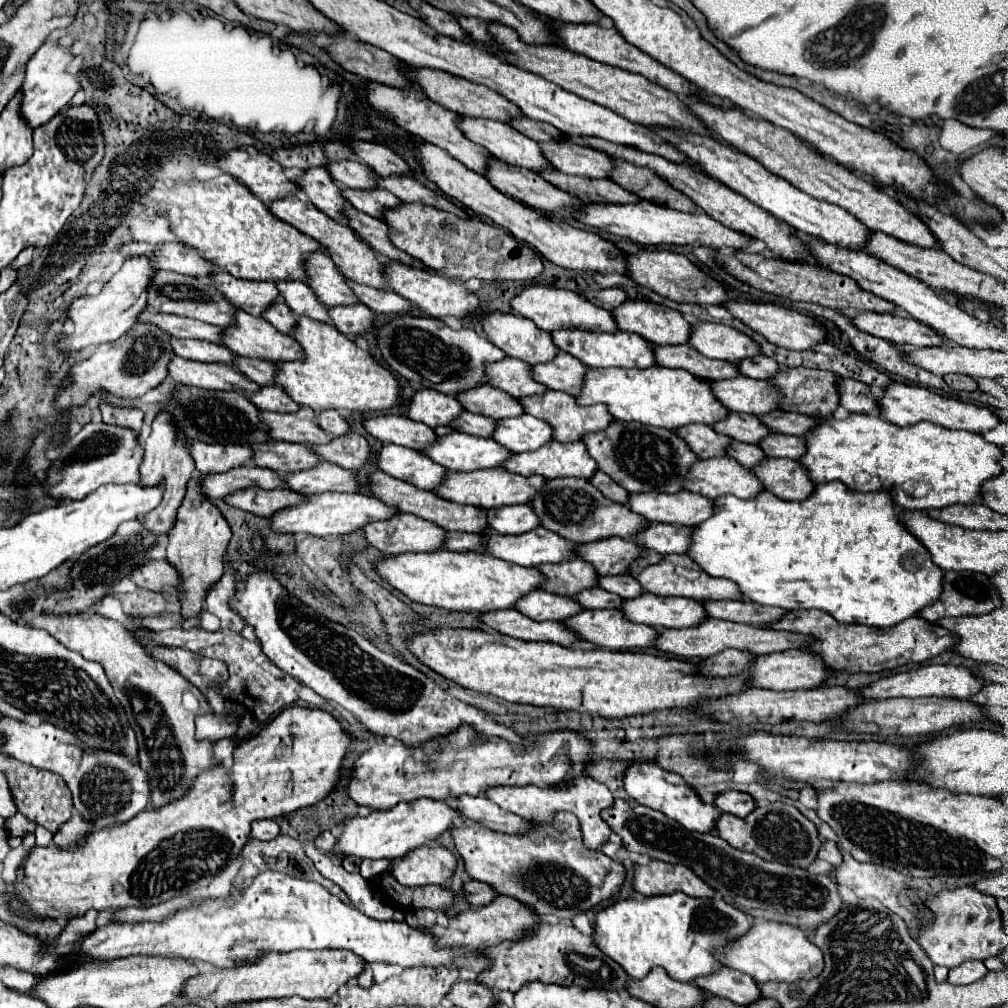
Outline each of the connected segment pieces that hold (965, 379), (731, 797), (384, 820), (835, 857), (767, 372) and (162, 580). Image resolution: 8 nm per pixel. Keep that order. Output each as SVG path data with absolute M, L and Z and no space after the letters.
M944 375L944 381L952 387L952 389L956 389L956 391L976 391L978 389L978 383L972 379L972 377L968 377L968 375Z
M722 791L714 803L720 807L720 811L736 817L746 817L756 807L754 797L742 791Z
M418 799L418 801L408 801L400 803L388 811L374 811L366 817L354 817L346 819L344 825L346 829L338 837L336 853L344 855L354 855L354 857L368 857L368 859L398 859L404 857L406 853L430 845L438 841L438 837L446 831L450 831L456 823L464 821L458 809L452 809L444 801L436 799Z
M824 841L822 847L818 849L818 857L826 859L830 865L840 865L840 861L842 861L842 855L834 841Z
M758 355L754 359L744 359L738 363L738 369L746 377L766 379L766 381L770 381L772 377L776 377L782 371L782 367L772 357L766 357L766 355Z
M150 561L130 573L130 577L138 587L150 591L162 591L166 585L178 585L180 581L178 569L174 569L174 565L170 565L168 561Z

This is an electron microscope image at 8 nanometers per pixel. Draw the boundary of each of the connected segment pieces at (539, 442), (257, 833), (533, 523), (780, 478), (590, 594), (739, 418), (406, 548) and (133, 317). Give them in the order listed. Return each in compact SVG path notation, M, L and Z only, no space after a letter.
M526 413L520 417L498 421L492 439L496 439L512 453L526 453L526 451L538 451L540 447L552 443L554 429L552 425L546 425L546 421L540 421Z
M260 819L252 823L252 837L254 839L262 839L262 841L270 841L280 833L280 827L274 819Z
M508 505L500 509L488 509L488 523L494 531L514 535L514 533L528 533L540 525L538 515L530 505Z
M768 459L754 467L754 473L766 489L780 499L802 501L816 489L816 483L812 483L804 465L792 459Z
M596 587L596 589L586 589L578 593L576 601L580 601L580 605L586 609L618 609L622 607L624 599L620 599L616 593Z
M730 413L730 417L714 425L714 431L742 443L760 443L764 437L772 435L772 429L766 429L766 425L758 421L758 417L746 413Z
M398 513L388 521L374 521L364 527L366 539L388 557L402 553L434 553L442 549L446 531L432 521Z
M128 257L122 269L104 285L104 289L96 297L80 297L70 305L68 317L74 321L74 333L62 337L56 347L60 351L78 351L90 345L102 345L108 341L116 341L138 321L140 313L148 309L146 305L146 289L150 287L150 277L154 275L152 261L148 257Z

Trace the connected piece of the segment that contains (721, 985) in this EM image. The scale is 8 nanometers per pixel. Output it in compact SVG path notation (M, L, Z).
M722 967L718 973L712 973L710 977L700 977L694 983L710 995L730 999L736 1005L744 1005L744 1007L762 999L762 991L758 983L750 975L738 973L736 969L730 967Z

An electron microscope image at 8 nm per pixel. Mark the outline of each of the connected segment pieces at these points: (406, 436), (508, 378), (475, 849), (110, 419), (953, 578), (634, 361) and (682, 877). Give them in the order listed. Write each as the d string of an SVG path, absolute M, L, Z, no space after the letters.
M378 415L374 419L364 421L364 427L370 435L380 439L382 443L394 443L404 445L410 449L426 449L430 441L438 439L436 431L428 425L422 425L418 421L410 421L404 415Z
M508 357L508 361L498 361L486 367L486 375L490 385L522 399L522 397L530 397L530 395L540 395L544 391L548 391L542 383L534 381L530 377L530 365L526 365L524 361L512 359Z
M558 813L554 825L534 823L534 829L526 837L514 837L506 833L494 833L490 829L482 829L478 823L462 825L452 829L452 837L456 849L466 865L466 871L472 879L488 883L502 895L510 895L526 905L530 905L538 915L556 915L560 919L572 919L578 913L584 913L598 903L614 897L626 879L626 869L622 863L612 861L600 849L592 851L582 845L578 819L570 813Z
M106 401L100 403L100 411L102 411L102 419L106 423L114 423L114 425L122 425L122 427L130 427L136 433L140 433L140 425L142 425L142 411L138 407L114 407Z
M946 571L944 573L944 591L940 599L934 605L928 605L922 609L920 617L924 617L930 623L940 621L942 617L966 617L966 615L984 615L990 613L990 609L1002 607L1006 601L1002 601L1002 595L998 589L992 585L992 579L982 573L972 573L972 571Z
M560 329L552 333L554 343L566 351L578 357L588 367L640 367L648 369L654 367L654 345L650 345L644 337L638 337L636 333L594 333L594 331L580 331L580 329Z
M652 859L650 865L636 865L634 887L642 895L664 895L682 891L690 897L712 897L716 893L690 867L670 865L658 859Z

